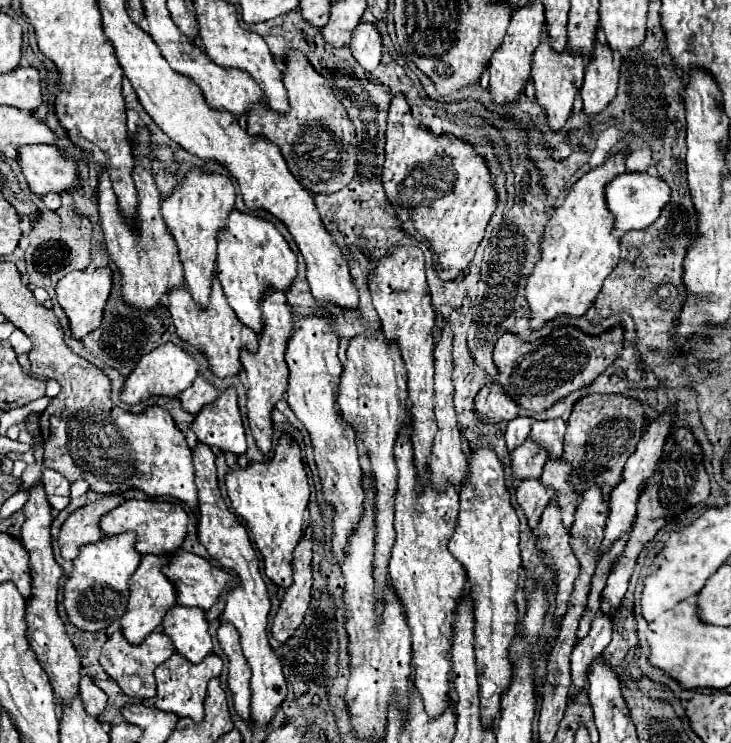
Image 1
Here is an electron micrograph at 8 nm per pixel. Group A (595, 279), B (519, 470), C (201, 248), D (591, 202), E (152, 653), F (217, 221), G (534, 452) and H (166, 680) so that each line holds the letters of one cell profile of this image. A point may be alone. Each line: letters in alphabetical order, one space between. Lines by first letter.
A D
B G
C F
E
H

